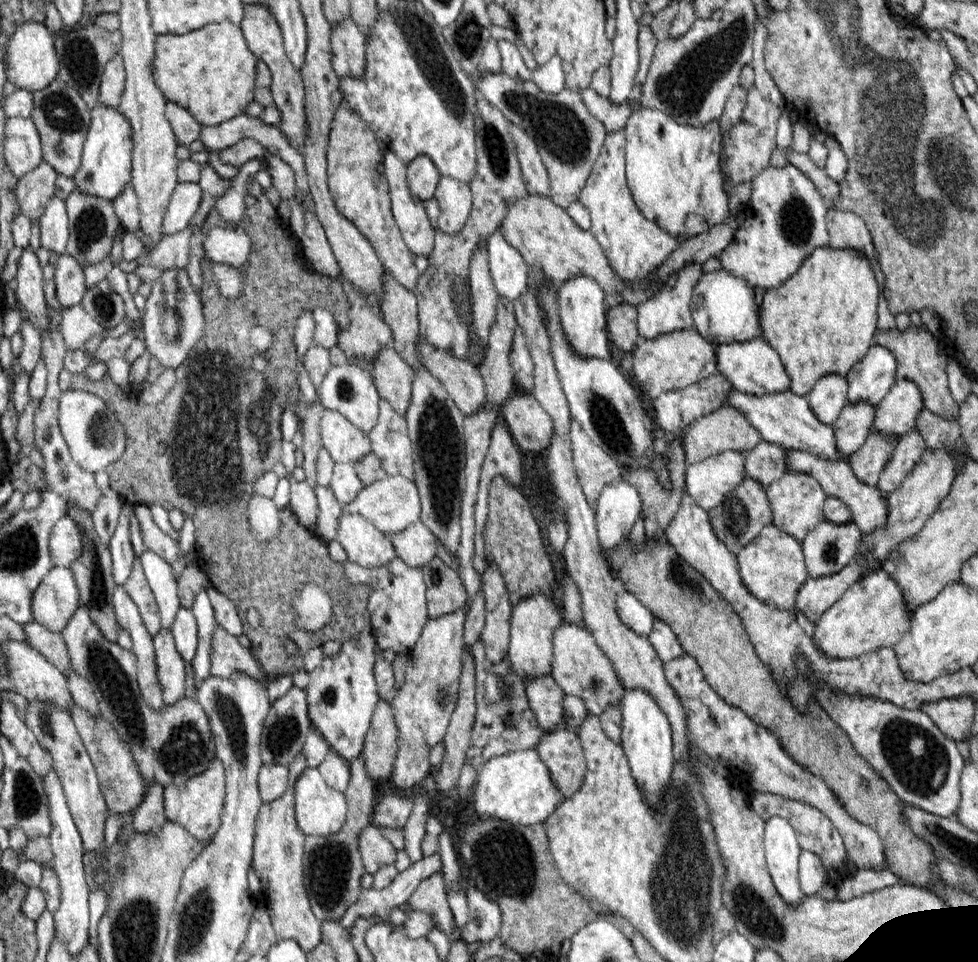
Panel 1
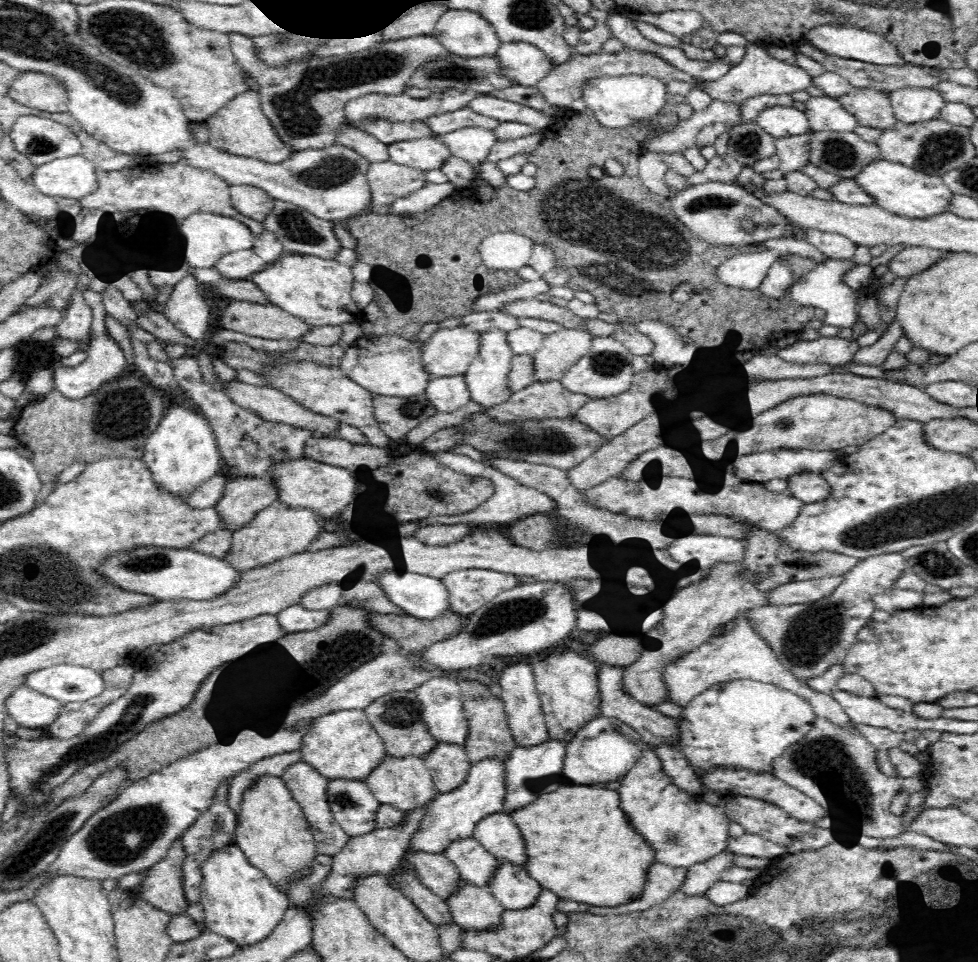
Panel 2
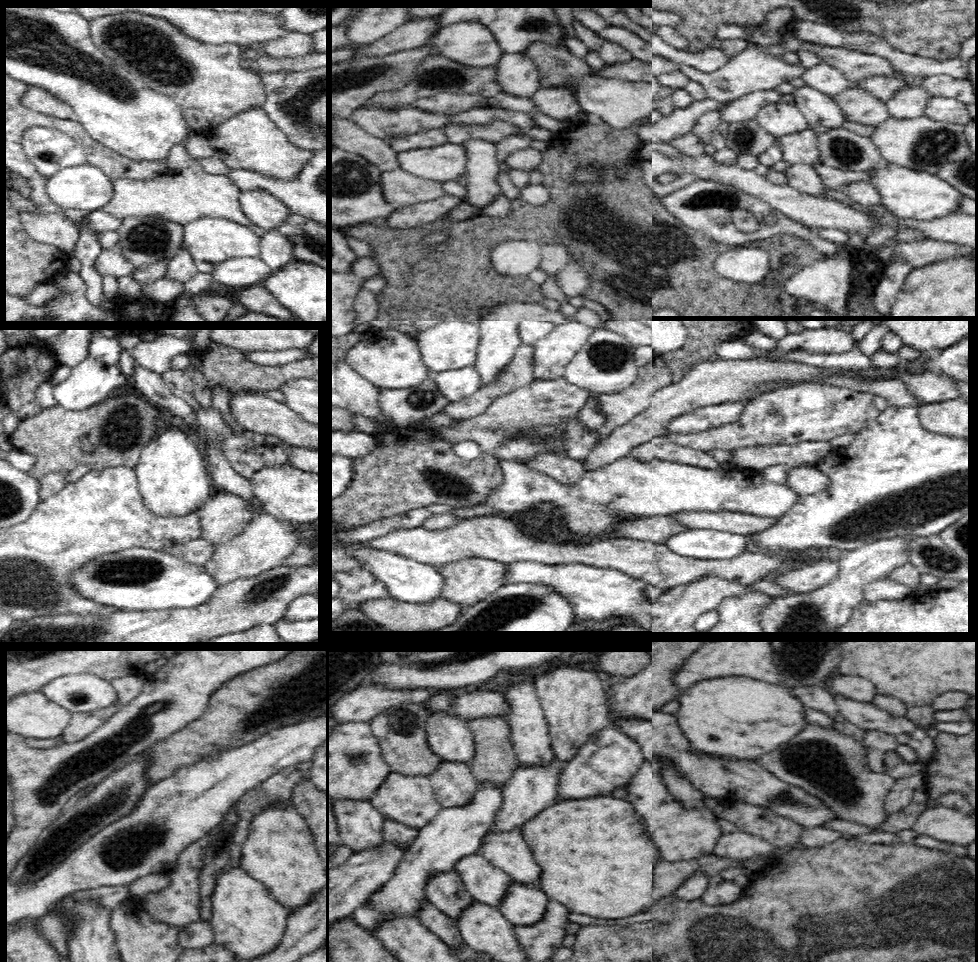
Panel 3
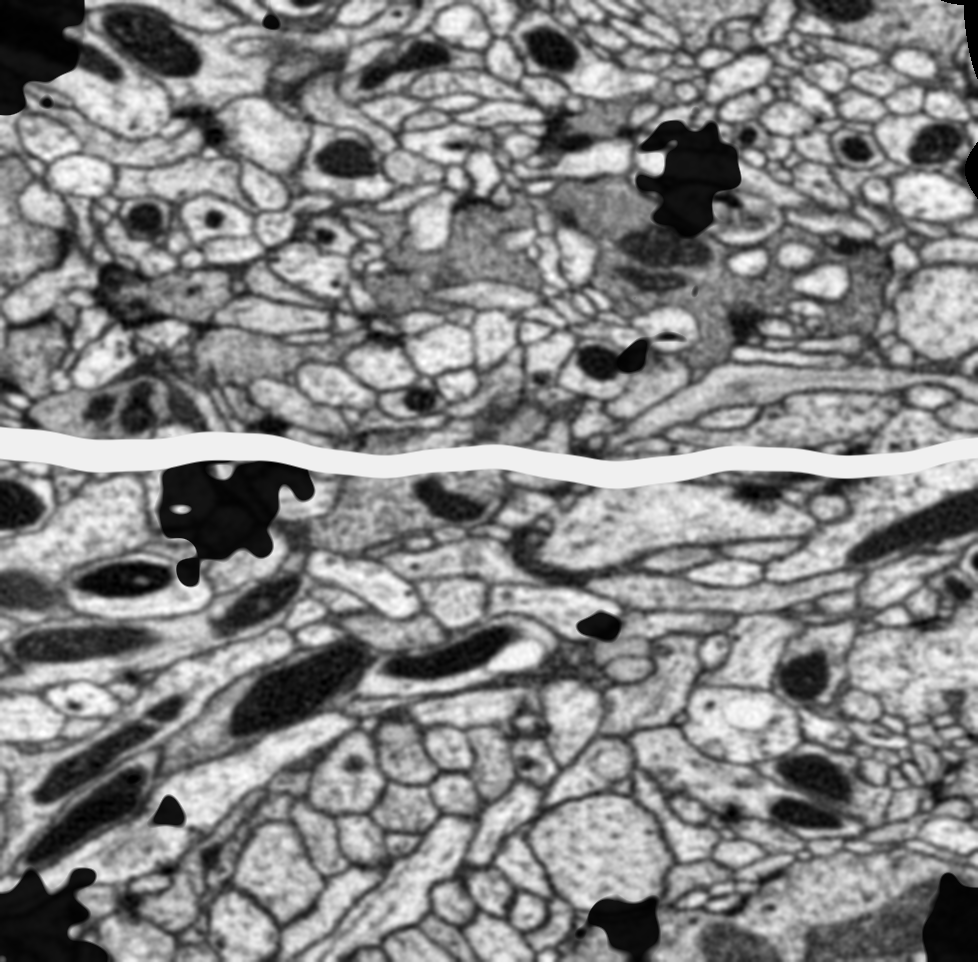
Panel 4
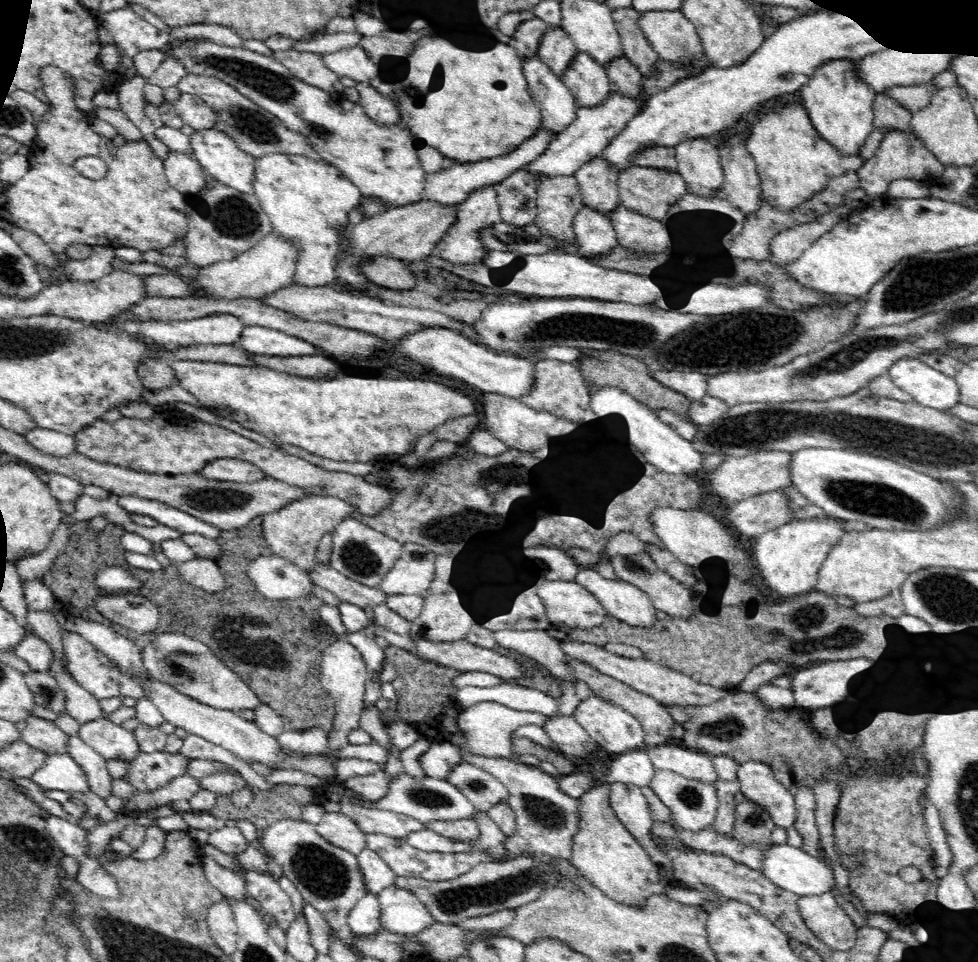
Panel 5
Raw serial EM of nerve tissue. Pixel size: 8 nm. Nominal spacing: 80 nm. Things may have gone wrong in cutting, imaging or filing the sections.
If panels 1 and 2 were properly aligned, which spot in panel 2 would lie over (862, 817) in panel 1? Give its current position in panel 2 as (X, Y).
(78, 769)

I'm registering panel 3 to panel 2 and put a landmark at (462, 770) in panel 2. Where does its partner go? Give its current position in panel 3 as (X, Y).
(465, 780)

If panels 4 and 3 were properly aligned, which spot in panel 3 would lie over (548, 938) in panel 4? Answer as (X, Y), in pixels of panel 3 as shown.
(551, 942)

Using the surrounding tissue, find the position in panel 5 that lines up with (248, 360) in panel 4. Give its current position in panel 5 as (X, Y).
(694, 648)

